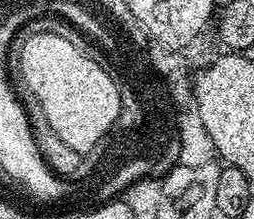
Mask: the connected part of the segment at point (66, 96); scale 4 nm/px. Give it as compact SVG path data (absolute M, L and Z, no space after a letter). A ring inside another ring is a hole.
M44 31L25 40L18 55L26 90L36 96L40 108L44 108L45 119L64 144L86 156L106 133L109 135L115 129L121 108L119 83L114 83L115 75L110 75L96 59L89 58L86 50Z

